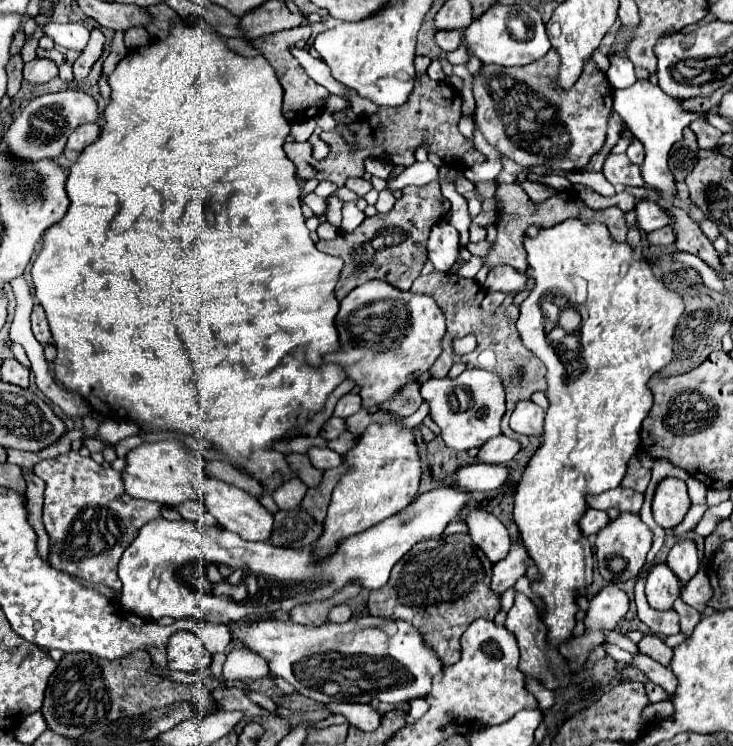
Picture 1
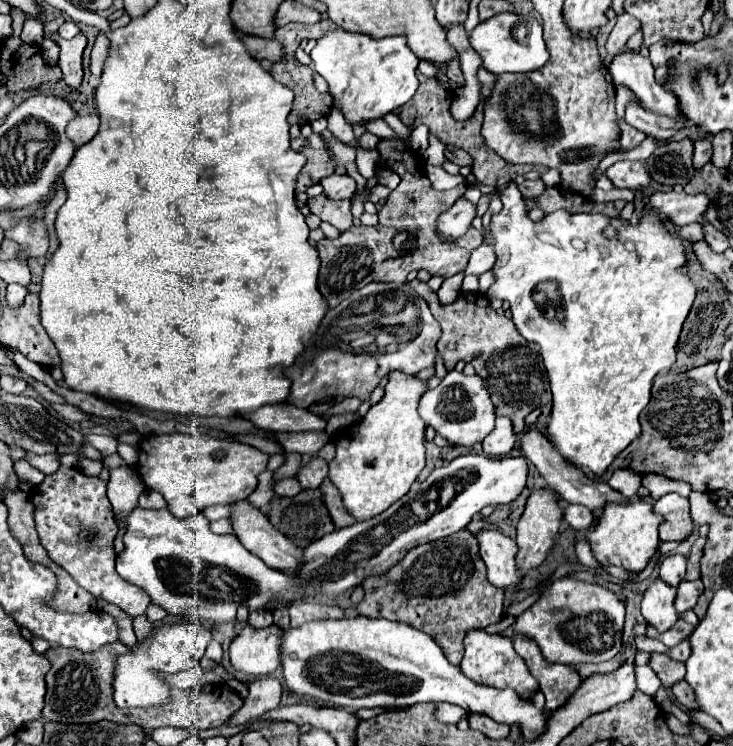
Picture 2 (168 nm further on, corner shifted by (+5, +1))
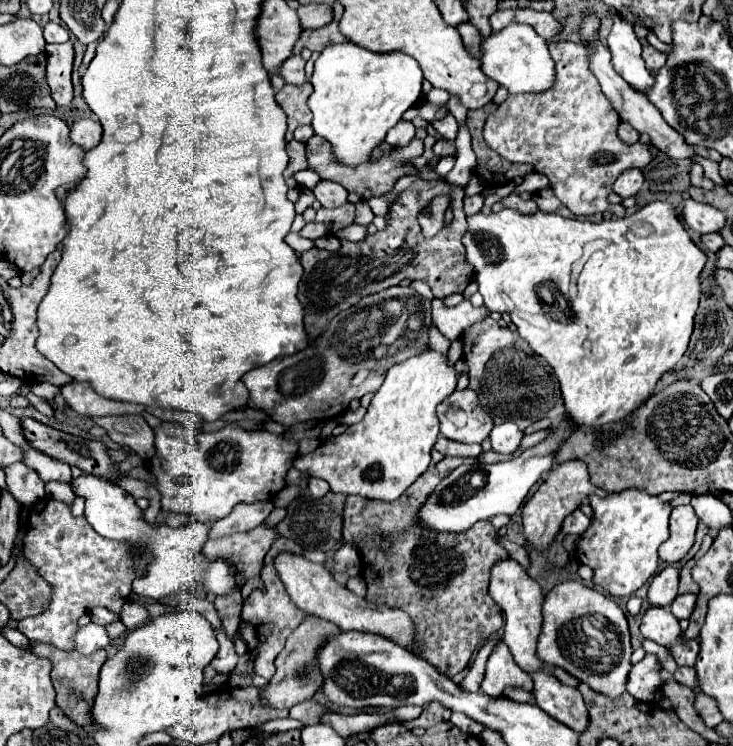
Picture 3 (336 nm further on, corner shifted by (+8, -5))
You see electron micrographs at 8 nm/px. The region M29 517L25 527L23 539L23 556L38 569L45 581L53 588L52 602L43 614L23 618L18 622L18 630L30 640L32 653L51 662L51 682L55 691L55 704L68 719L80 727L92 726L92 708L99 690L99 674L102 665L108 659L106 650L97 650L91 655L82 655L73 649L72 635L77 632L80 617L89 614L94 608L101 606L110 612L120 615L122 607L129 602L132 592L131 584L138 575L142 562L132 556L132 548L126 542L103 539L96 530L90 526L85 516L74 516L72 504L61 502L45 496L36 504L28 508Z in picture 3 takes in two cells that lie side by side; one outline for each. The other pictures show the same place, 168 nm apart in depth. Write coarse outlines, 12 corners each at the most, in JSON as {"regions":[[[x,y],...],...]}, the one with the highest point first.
{"regions":[[[72,504],[28,508],[23,556],[53,588],[30,643],[72,650],[80,617],[120,615],[142,562]],[[43,643],[32,653],[51,662],[55,704],[80,727],[92,708],[106,650],[82,655]]]}

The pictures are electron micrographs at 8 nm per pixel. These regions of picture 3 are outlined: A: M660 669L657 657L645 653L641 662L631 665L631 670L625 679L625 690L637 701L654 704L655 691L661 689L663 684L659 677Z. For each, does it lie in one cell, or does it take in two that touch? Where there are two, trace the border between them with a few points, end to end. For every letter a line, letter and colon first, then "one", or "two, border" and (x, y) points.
A: one

